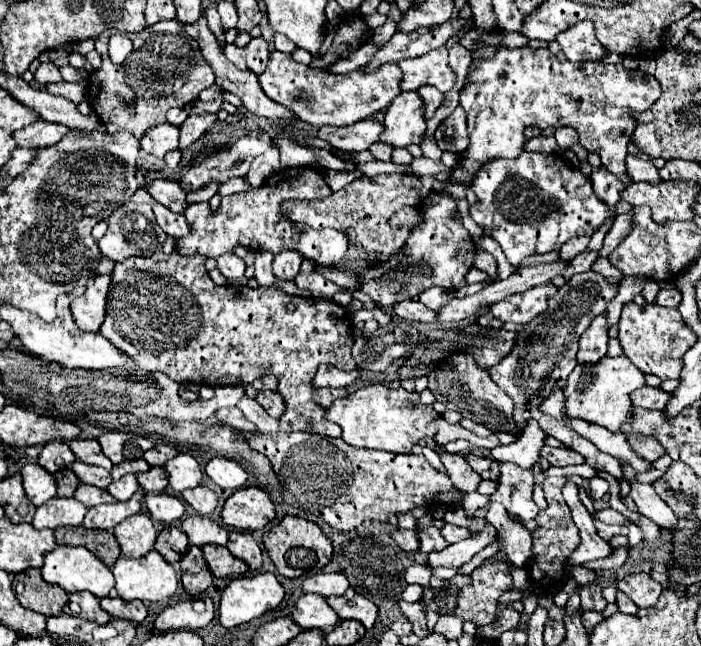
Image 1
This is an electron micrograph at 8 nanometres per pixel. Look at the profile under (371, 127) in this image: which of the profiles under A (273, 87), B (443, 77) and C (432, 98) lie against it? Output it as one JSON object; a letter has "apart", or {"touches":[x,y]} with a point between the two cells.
{"A":{"touches":[345,125]},"B":"apart","C":"apart"}

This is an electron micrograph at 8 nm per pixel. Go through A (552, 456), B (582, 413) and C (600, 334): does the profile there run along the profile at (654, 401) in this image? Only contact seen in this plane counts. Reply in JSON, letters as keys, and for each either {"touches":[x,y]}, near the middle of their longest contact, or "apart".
{"A":"apart","B":{"touches":[629,398]},"C":"apart"}

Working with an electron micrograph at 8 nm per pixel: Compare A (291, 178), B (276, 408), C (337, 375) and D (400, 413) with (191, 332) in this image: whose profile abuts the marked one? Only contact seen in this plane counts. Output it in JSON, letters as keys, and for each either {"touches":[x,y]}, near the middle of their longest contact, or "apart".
{"A":{"touches":[190,255]},"B":{"touches":[282,401]},"C":{"touches":[330,365]},"D":{"touches":[333,422]}}

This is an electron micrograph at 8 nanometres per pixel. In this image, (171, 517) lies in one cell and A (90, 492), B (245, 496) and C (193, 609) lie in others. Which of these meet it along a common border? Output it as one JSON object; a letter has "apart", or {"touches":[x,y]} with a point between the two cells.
{"A":"apart","B":"apart","C":"apart"}

